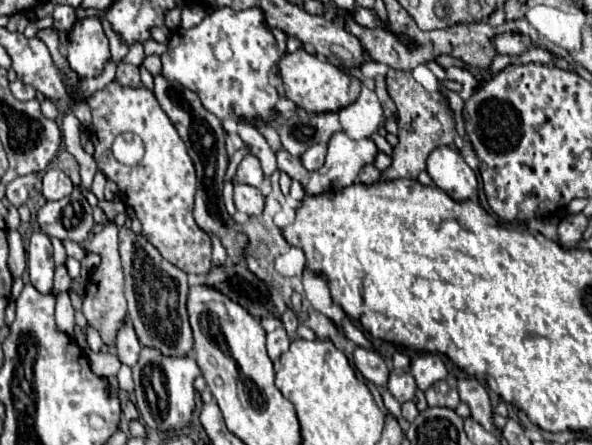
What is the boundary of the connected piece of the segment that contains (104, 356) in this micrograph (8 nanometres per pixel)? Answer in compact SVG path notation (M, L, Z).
M90 353L88 355L88 361L90 361L90 367L92 371L98 375L98 377L106 377L106 379L112 379L116 377L118 369L120 369L120 361L116 355L112 353Z

